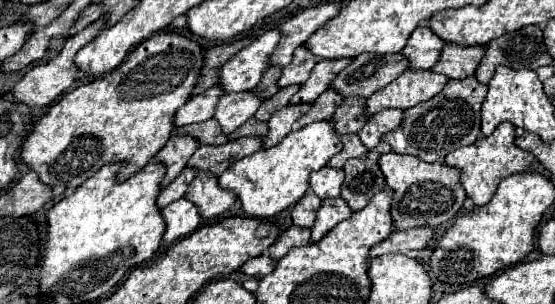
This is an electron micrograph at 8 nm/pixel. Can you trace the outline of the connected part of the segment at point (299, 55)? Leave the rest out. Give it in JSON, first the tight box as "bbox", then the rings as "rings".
{"bbox":[279,46,315,88],"rings":[[[299,46],[295,52],[293,52],[293,60],[289,66],[283,68],[281,72],[281,78],[279,78],[279,88],[285,88],[285,86],[293,86],[293,84],[303,84],[313,66],[315,66],[315,56],[305,48],[305,46]]]}

